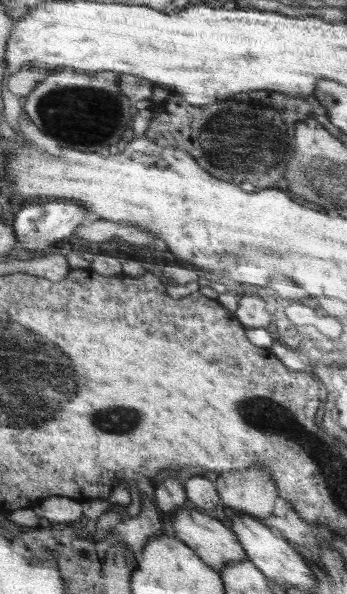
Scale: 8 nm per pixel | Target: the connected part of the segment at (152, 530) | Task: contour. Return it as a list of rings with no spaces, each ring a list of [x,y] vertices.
[[[149,498],[141,499],[141,510],[137,516],[124,517],[116,525],[116,540],[130,546],[130,550],[138,555],[148,544],[148,538],[159,536],[162,532],[162,522],[159,511]]]

